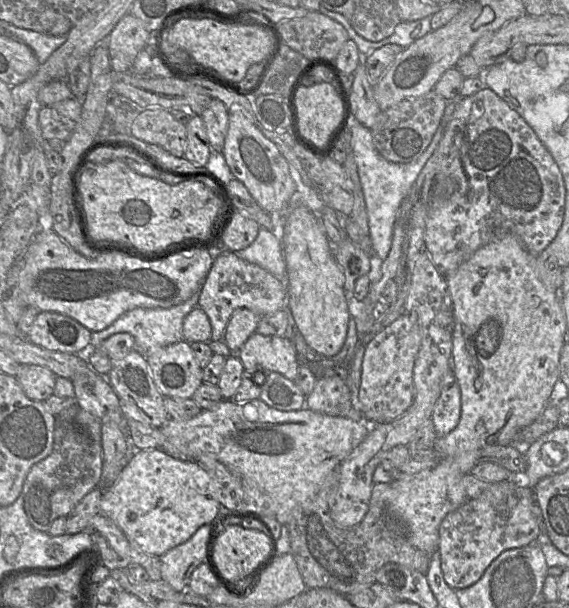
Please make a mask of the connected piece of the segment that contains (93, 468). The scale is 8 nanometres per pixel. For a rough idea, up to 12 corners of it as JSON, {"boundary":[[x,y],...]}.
{"boundary":[[55,416],[53,450],[20,494],[29,523],[48,533],[101,485],[101,434]]}

